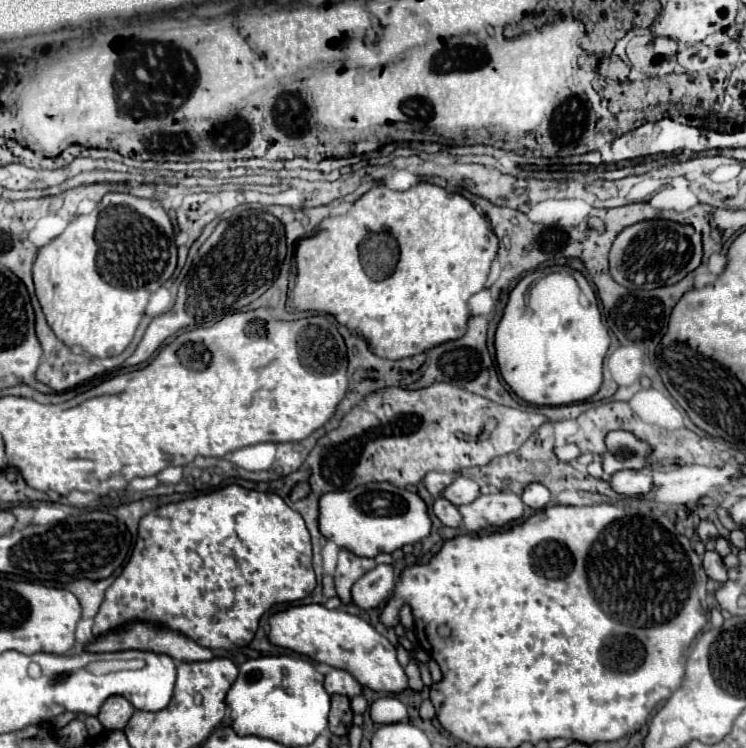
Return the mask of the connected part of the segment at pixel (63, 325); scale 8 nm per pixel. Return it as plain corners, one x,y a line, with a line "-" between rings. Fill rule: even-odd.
104,194
104,198
100,200
100,204
96,206
96,210
92,214
74,218
60,236
56,236
52,242
48,242
46,246
42,246
38,250
38,256
36,256
36,262
34,262
34,286
36,286
38,302
44,310
44,316
46,316
46,320
48,320
48,324
54,330
58,340
62,340
68,348
82,346
84,352
88,352
94,358
108,358
108,356
118,356
130,344
130,340
134,338
134,332
136,332
136,328
138,328
138,324
144,316
144,308
146,308
146,302
148,302
150,294
156,292
174,274
174,270
176,270
174,230
172,230
172,222
170,222
168,214
164,212
164,208
156,206
152,200
136,198
136,196
130,196
130,194

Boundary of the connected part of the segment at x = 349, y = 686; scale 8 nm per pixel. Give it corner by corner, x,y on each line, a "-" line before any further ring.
330,670
326,674
324,688
326,688
328,694
344,694
348,698
354,698
354,696
362,694
362,686
346,670

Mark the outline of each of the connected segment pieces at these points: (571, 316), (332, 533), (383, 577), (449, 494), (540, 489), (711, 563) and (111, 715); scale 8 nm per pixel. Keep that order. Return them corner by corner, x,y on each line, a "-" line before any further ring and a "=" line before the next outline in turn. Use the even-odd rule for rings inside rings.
554,272
538,280
536,288
530,294
528,304
524,298
518,296
516,288
514,292
510,292
508,304
504,308
502,320
498,322
496,336
494,336
496,362
506,384
514,390
518,398
526,400
528,404
562,406
562,404
584,402
590,396
594,396
602,384
602,362
610,346
610,336
602,324
598,306
584,308
580,306
578,296
580,296
580,288
576,280
564,272
=
388,482
364,484
350,492
328,492
320,498
320,532
356,556
374,558
380,552
392,554
406,544
424,540
430,530
432,520
426,502
418,494
=
378,564
374,570
366,572
360,580
354,582
352,602
362,610
378,608
392,594
394,584
396,584
396,576
392,566
=
458,476
444,492
444,498
448,498
454,506
462,506
462,504
470,504
472,500
476,500
476,496
480,496
480,486
476,480
466,478
466,476
=
530,484
522,494
522,502
532,510
542,510
550,502
550,492
542,484
=
706,552
702,556
702,562
704,562
704,570
706,570
708,578
712,578
712,580
716,580
720,584
724,584
724,580
728,580
726,566
724,566
722,558
716,552
=
112,696
102,704
98,720
108,732
112,732
112,730
122,730
132,718
132,714
134,714
134,706
126,698

